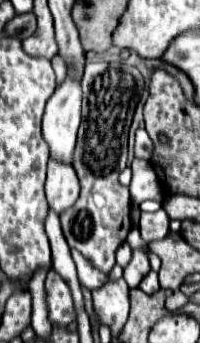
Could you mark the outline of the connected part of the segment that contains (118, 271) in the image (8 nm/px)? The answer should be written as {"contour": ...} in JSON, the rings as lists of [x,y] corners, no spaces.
{"contour":[[[72,248],[70,254],[72,254],[72,260],[76,262],[80,282],[82,282],[86,288],[90,288],[90,290],[102,288],[106,282],[112,282],[112,280],[122,278],[122,268],[120,268],[120,266],[114,266],[110,274],[102,274],[100,270],[94,270],[94,268],[92,268],[84,258],[82,258],[82,254],[78,254],[78,250]]]}

